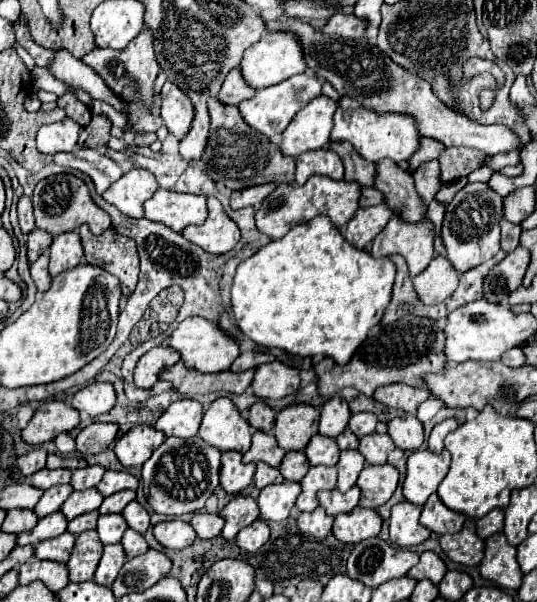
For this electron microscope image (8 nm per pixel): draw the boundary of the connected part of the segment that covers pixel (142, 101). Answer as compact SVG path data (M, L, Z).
M145 28L133 42L129 42L127 48L123 50L113 50L113 48L97 48L97 50L91 50L87 56L83 56L83 62L87 66L91 66L101 78L103 82L107 84L109 90L113 90L117 96L125 98L125 102L129 104L127 108L127 128L123 132L155 132L163 120L157 112L157 108L153 106L153 82L157 78L157 72L159 72L159 64L155 60L155 54L153 54L153 36L149 32L149 28Z

